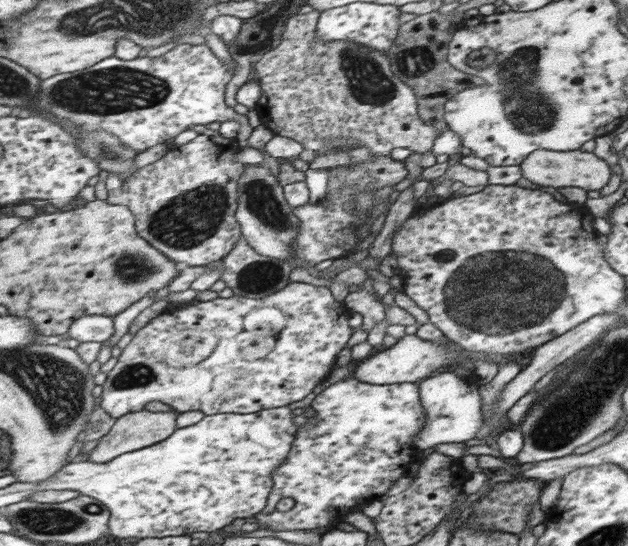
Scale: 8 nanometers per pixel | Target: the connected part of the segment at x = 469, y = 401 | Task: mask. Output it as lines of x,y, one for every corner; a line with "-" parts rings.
443,370
431,378
419,382
422,404
426,408
425,425
415,437
419,450
432,449
437,444
465,443
477,437
483,427
482,398
479,386
465,382
453,371

